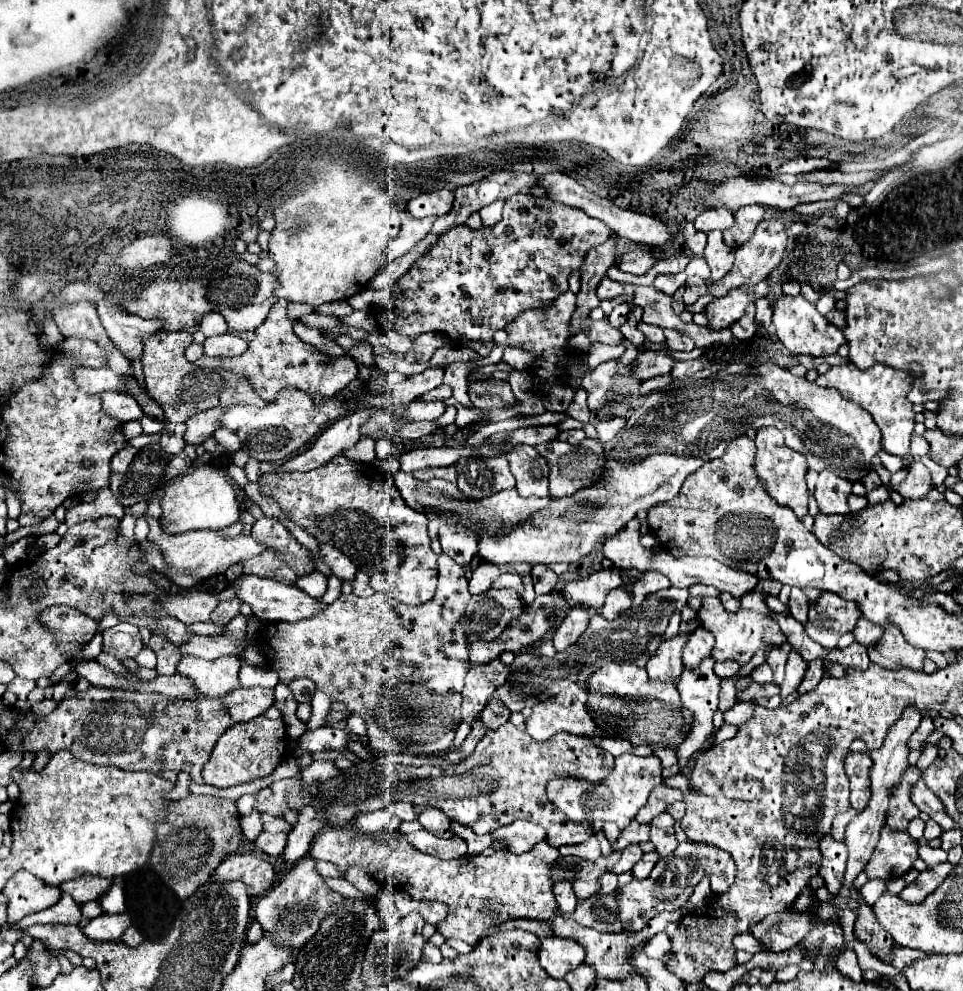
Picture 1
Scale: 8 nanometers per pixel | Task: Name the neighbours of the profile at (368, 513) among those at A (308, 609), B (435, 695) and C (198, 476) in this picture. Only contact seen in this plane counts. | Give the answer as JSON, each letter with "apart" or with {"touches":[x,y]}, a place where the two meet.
{"A":"apart","B":{"touches":[404,602]},"C":"apart"}

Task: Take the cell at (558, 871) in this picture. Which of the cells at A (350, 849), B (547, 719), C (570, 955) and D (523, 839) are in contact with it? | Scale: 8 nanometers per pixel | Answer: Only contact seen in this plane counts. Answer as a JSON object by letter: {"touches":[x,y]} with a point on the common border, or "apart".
{"A":{"touches":[548,870]},"B":"apart","C":"apart","D":"apart"}

